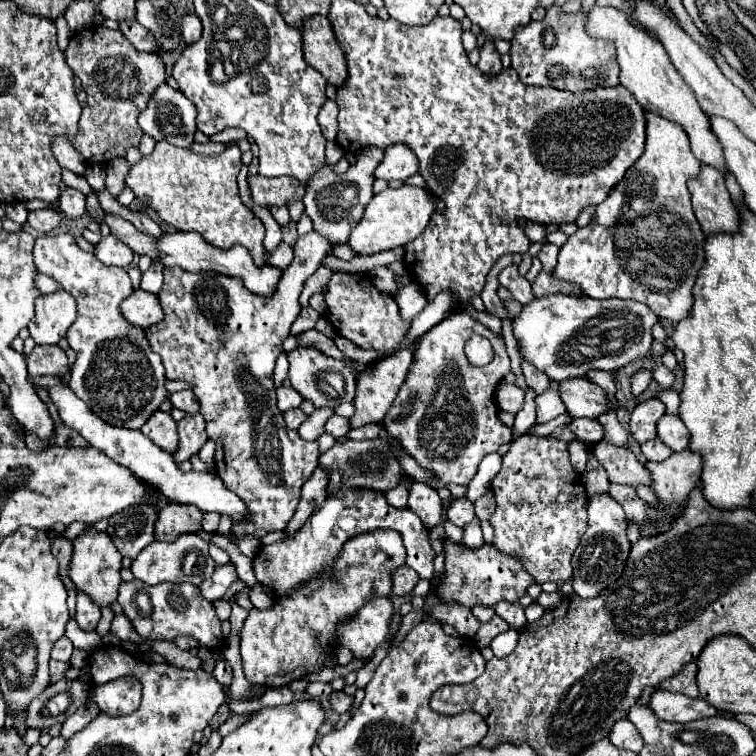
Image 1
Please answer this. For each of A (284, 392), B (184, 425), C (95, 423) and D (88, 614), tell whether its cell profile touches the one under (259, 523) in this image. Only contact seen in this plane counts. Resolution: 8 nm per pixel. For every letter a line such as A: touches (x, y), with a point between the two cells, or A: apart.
A: touches (276, 402)
B: touches (205, 424)
C: touches (235, 496)
D: apart

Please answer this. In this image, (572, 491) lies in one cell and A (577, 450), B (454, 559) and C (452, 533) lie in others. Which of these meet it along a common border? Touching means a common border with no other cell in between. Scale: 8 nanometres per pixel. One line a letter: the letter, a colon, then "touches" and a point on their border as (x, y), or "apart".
A: touches (570, 461)
B: touches (518, 557)
C: apart

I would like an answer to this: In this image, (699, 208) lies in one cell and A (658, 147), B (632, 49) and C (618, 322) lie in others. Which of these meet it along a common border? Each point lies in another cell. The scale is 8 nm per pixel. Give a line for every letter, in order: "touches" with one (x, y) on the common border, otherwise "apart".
A: touches (691, 203)
B: touches (714, 166)
C: apart

